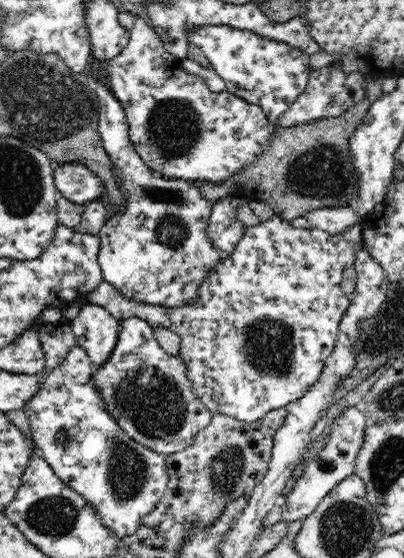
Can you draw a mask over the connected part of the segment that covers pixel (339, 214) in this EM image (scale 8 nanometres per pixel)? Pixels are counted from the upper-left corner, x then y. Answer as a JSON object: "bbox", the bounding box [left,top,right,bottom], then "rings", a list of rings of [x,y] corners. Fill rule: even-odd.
{"bbox":[291,204,360,234],"rings":[[[353,204],[336,207],[320,206],[303,217],[295,218],[291,224],[300,229],[315,227],[329,234],[340,234],[355,225],[360,218]]]}

